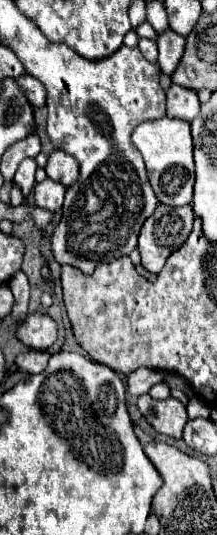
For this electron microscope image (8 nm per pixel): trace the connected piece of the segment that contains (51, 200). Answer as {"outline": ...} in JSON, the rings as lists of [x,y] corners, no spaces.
{"outline":[[[45,180],[45,182],[37,184],[33,194],[35,194],[35,204],[45,208],[45,210],[55,212],[55,210],[59,210],[63,206],[61,184],[57,184],[55,180]]]}

